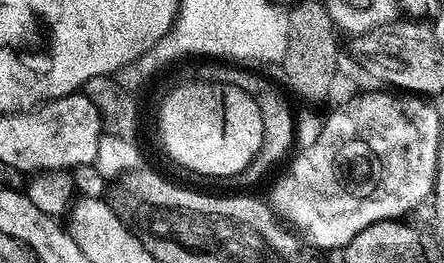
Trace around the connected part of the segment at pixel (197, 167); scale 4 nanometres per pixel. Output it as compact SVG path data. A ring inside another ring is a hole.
M229 83L222 89L209 88L206 84L182 84L172 89L158 108L158 136L163 150L180 167L198 176L235 176L256 158L260 142L264 142L264 118L260 118L260 106L256 106L253 98Z

